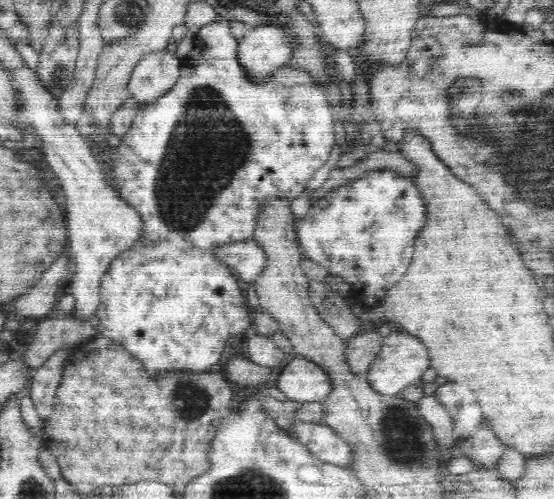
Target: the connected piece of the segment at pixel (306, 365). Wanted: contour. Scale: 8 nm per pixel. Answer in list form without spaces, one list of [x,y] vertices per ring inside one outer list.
[[[292,356],[284,363],[274,386],[287,399],[303,404],[322,402],[332,389],[328,374],[301,356]]]

